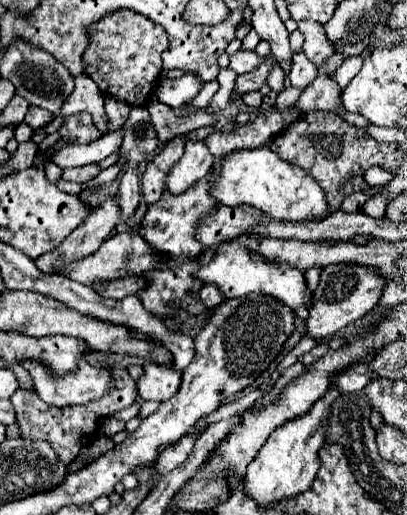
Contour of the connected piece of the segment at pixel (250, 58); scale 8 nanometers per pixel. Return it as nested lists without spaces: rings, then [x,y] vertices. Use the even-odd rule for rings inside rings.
[[[239,50],[237,54],[233,54],[229,58],[229,68],[235,72],[235,74],[245,74],[245,72],[251,72],[257,68],[259,64],[259,58],[257,52],[247,52],[247,50]]]

